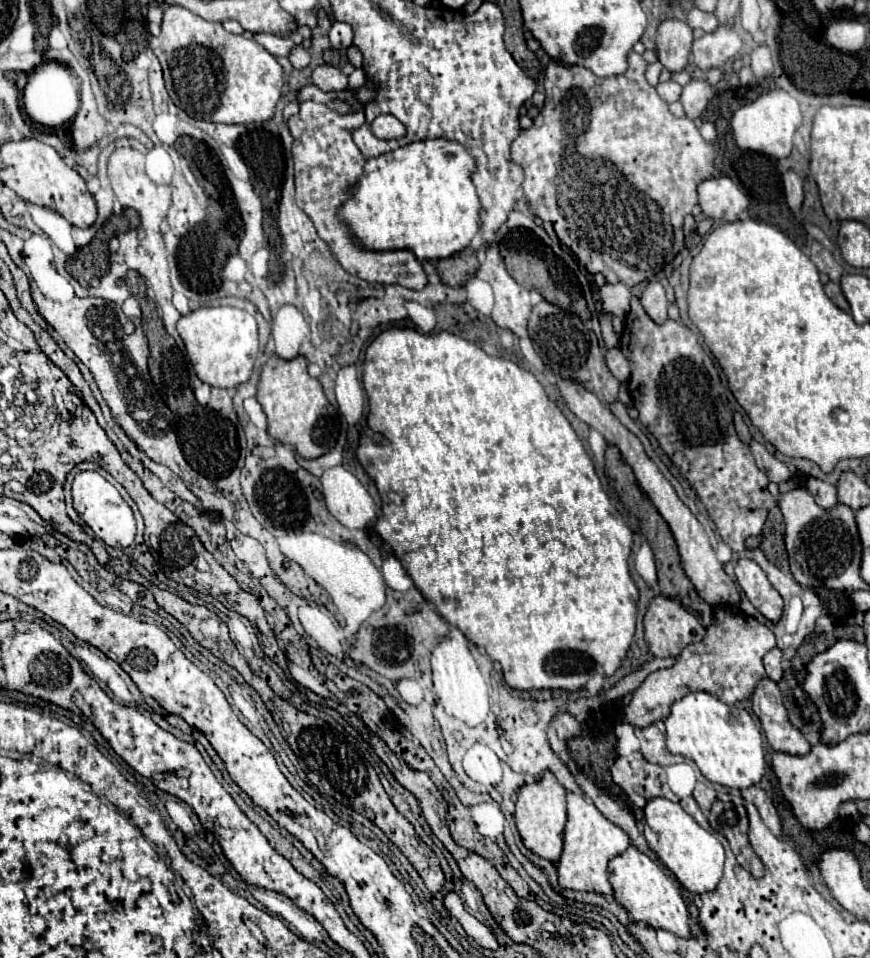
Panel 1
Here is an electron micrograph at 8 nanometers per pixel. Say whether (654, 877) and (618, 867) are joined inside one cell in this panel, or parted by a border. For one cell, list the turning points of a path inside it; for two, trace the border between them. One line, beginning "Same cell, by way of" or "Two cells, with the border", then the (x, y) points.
Same cell, by way of (637, 870)

